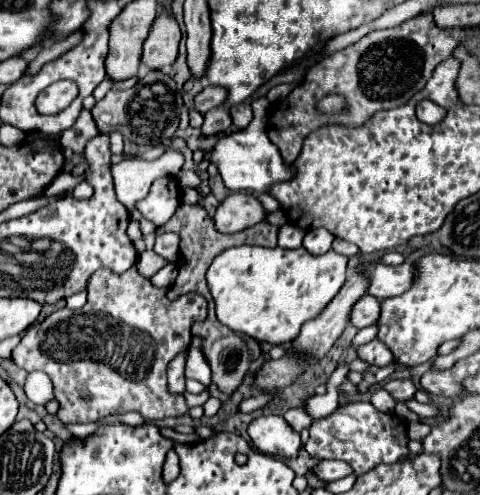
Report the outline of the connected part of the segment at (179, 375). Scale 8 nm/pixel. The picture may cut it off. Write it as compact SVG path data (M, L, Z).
M180 352L170 364L168 364L168 388L176 394L184 392L184 364L186 364L186 352Z

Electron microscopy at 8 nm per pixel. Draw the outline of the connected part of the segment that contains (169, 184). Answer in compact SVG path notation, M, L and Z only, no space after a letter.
M174 176L154 180L150 194L136 204L140 214L146 220L154 222L156 226L164 226L178 206L180 206L180 186Z

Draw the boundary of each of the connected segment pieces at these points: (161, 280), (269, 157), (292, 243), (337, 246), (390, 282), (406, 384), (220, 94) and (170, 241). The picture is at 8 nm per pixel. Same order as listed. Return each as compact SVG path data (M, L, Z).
M174 264L164 266L160 272L156 272L152 276L152 284L156 284L156 286L172 286L174 280L176 280L176 266Z
M258 98L252 104L256 104L256 116L252 120L252 124L244 130L232 132L232 134L224 134L216 146L212 150L206 152L206 160L216 164L224 184L232 190L256 190L258 194L266 192L268 186L272 186L274 182L282 182L288 180L294 172L292 166L284 164L278 148L268 140L266 134L266 114L268 114L268 98Z
M284 224L280 226L280 232L278 232L278 246L280 248L300 248L304 234L306 232L296 228L294 224Z
M334 238L334 242L332 242L332 248L338 252L338 254L344 254L344 256L356 256L358 254L358 248L354 246L354 244L350 244L350 242L344 242L344 240L340 240L340 238Z
M372 262L368 268L370 288L368 292L378 300L404 294L414 284L414 264L404 262L400 266L384 266L382 262Z
M394 378L394 380L390 380L390 382L384 386L384 390L388 390L398 402L404 402L404 400L408 400L408 398L414 396L416 386L412 384L410 378Z
M206 86L196 98L194 98L194 110L198 112L208 112L216 106L220 106L226 98L226 90L220 88L220 86Z
M173 232L158 234L154 244L154 252L168 258L170 262L176 262L178 256L178 244L180 244L180 236Z

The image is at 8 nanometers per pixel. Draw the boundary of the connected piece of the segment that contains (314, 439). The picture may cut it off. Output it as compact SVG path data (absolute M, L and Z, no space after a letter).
M354 400L340 404L326 418L312 420L310 438L304 444L304 450L316 460L322 458L344 460L352 464L354 474L360 476L378 464L392 464L398 462L402 456L408 456L410 452L406 444L408 444L408 434L400 416L380 412L372 406L372 402Z

